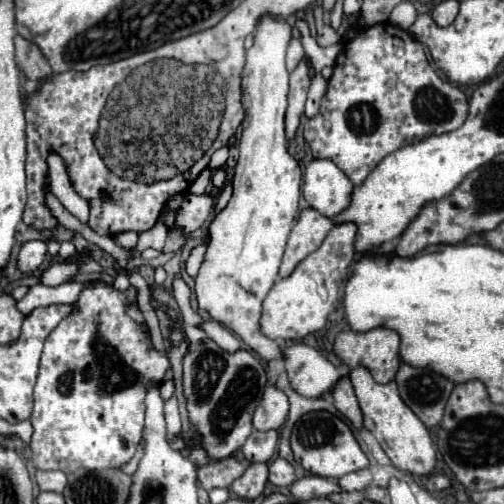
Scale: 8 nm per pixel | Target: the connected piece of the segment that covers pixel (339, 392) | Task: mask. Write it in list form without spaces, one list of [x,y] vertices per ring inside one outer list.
[[[341,377],[335,387],[331,389],[331,397],[333,397],[333,403],[335,407],[357,427],[361,429],[363,427],[363,419],[361,419],[361,409],[357,405],[357,397],[353,393],[353,385],[349,381],[349,377]]]

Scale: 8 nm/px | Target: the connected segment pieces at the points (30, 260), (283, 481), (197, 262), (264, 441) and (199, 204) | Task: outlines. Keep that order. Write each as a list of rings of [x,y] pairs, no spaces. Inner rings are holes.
[[[27,241],[19,251],[19,259],[17,259],[19,269],[23,273],[33,273],[43,263],[45,253],[47,253],[45,241]]]
[[[277,457],[273,463],[269,463],[269,483],[279,487],[289,487],[295,479],[297,477],[293,473],[293,467],[285,459]]]
[[[205,239],[201,245],[193,247],[193,251],[191,251],[191,255],[189,255],[187,263],[185,263],[185,271],[187,271],[187,275],[189,275],[189,277],[195,277],[195,275],[197,275],[197,271],[199,271],[199,267],[201,267],[201,263],[203,263],[203,259],[205,259],[207,243],[209,243],[209,239]]]
[[[253,431],[241,451],[251,463],[265,463],[275,455],[277,439],[277,431]]]
[[[189,193],[189,197],[185,197],[185,201],[179,207],[175,229],[181,229],[185,235],[189,235],[197,231],[205,221],[209,221],[211,213],[213,213],[213,197]]]

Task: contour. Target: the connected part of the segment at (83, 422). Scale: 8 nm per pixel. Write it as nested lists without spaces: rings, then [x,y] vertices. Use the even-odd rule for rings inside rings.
[[[101,281],[101,287],[87,287],[85,291],[81,291],[81,299],[77,299],[75,307],[77,311],[73,315],[69,315],[69,319],[61,321],[51,335],[45,341],[45,349],[41,355],[41,363],[39,363],[39,377],[37,377],[37,385],[35,385],[35,409],[31,415],[31,423],[33,423],[33,439],[31,439],[31,451],[33,451],[33,465],[37,469],[59,469],[63,473],[73,473],[77,469],[105,469],[105,467],[123,467],[125,463],[129,463],[139,447],[141,435],[143,435],[143,413],[145,413],[145,393],[153,383],[161,383],[163,375],[169,367],[169,361],[163,353],[155,351],[151,341],[145,337],[145,333],[141,331],[141,327],[137,323],[133,323],[133,319],[127,317],[125,313],[125,305],[135,301],[137,291],[135,287],[127,289],[125,293],[115,291],[115,287],[105,287],[105,283]]]

